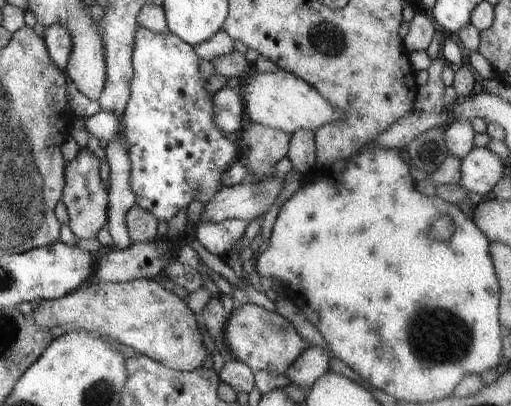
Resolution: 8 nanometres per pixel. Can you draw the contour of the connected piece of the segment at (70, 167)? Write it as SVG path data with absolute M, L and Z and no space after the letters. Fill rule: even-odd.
M85 147L80 148L73 160L65 162L64 188L60 202L69 218L67 226L77 239L96 238L97 232L106 225L108 190L100 182L99 162L99 158Z

